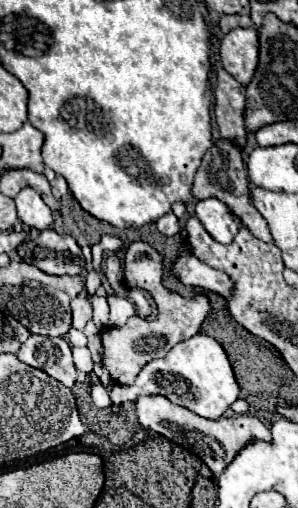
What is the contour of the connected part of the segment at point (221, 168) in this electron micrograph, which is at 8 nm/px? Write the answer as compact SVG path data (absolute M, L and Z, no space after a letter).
M218 140L202 158L202 164L196 172L194 178L194 188L192 188L194 198L204 200L204 198L218 198L222 200L230 212L260 240L264 242L272 242L272 236L268 232L268 224L262 218L262 214L252 206L250 202L250 194L248 194L248 178L246 178L246 166L242 162L240 156L240 148L236 148L232 142L228 140Z

